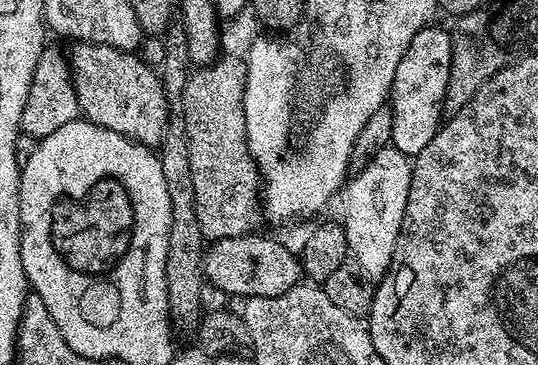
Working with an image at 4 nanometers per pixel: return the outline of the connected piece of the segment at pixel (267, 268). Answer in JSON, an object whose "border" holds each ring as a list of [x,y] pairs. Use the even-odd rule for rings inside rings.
{"border":[[[247,233],[240,237],[228,237],[227,239],[213,240],[205,248],[202,257],[202,273],[207,284],[210,283],[218,291],[226,295],[242,295],[243,300],[252,297],[276,297],[285,291],[291,291],[293,287],[303,282],[304,274],[302,265],[297,254],[290,252],[282,243],[269,239],[259,233]]]}

